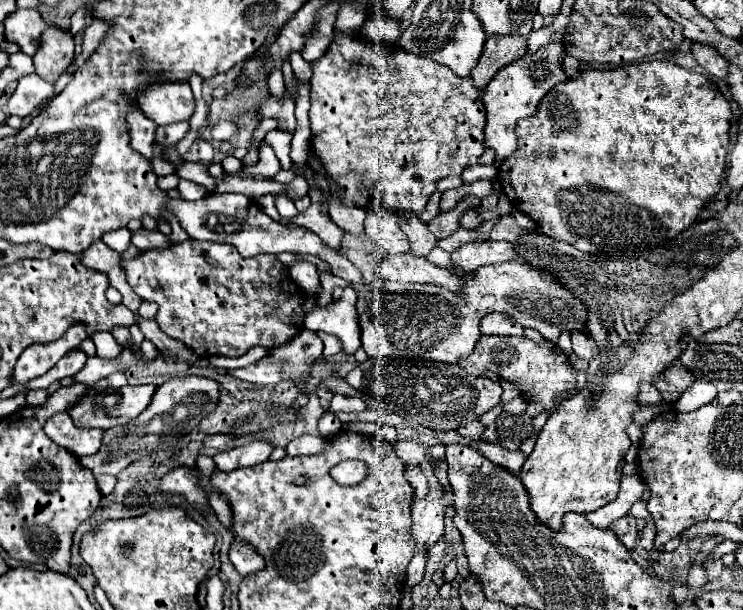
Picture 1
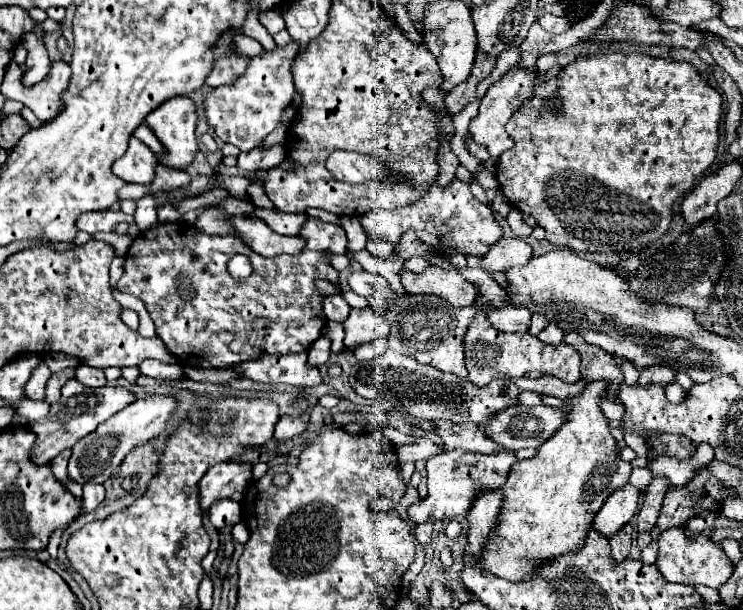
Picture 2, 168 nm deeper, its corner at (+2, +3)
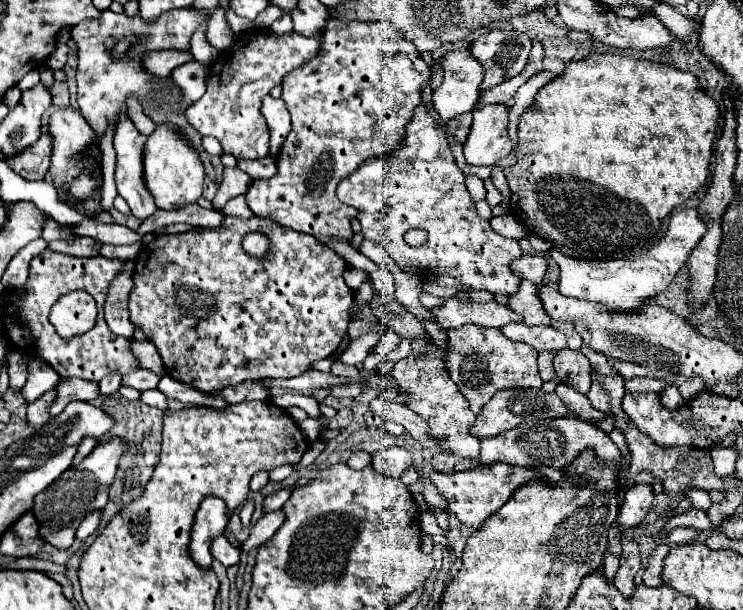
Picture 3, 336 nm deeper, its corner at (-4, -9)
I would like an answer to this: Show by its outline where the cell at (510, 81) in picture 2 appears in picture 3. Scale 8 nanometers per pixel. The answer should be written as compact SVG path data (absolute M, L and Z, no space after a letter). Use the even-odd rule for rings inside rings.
M488 104L474 110L474 122L464 142L464 158L474 166L494 166L498 160L512 152L508 138L508 114L506 104Z

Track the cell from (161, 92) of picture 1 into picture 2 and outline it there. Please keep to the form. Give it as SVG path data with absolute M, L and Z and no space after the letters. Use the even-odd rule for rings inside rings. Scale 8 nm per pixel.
M186 96L166 100L154 112L150 112L150 116L146 116L146 124L152 128L152 132L156 134L156 138L164 146L164 154L158 158L158 164L168 166L172 170L186 170L192 164L192 160L198 152L198 140L196 140L196 134L194 134L196 108L194 108L192 100L186 98Z

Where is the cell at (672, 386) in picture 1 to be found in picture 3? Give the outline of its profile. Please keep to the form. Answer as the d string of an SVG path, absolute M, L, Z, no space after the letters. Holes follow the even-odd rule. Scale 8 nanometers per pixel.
M632 378L632 380L626 380L626 390L628 392L654 392L654 394L660 394L666 386L668 386L668 382L658 380L658 378Z

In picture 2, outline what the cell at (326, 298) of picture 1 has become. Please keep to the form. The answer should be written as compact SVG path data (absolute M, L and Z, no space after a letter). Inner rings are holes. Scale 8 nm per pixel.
M352 290L348 292L341 292L341 296L346 300L351 308L362 309L368 306L367 300L354 293Z

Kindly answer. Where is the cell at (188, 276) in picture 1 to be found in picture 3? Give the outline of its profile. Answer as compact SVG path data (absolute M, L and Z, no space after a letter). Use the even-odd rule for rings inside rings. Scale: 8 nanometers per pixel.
M226 216L224 226L222 228L194 228L190 232L182 232L182 234L160 234L156 240L148 242L142 246L140 254L136 256L136 268L134 268L134 288L130 292L130 302L128 302L128 310L130 310L130 320L136 326L144 328L144 334L148 336L148 340L156 346L158 354L162 356L166 374L200 390L200 392L216 392L234 384L240 384L244 380L258 380L258 378L292 378L292 376L300 376L306 370L312 368L314 362L328 358L342 342L342 336L346 334L346 326L350 322L350 308L352 308L352 290L346 286L342 272L346 270L346 262L328 246L320 244L314 236L310 234L302 234L296 232L292 228L280 226L274 220L268 218L250 218L250 220L238 220L238 218L230 218ZM248 232L264 232L270 238L270 254L266 258L254 258L250 254L246 254L242 250L242 236Z

